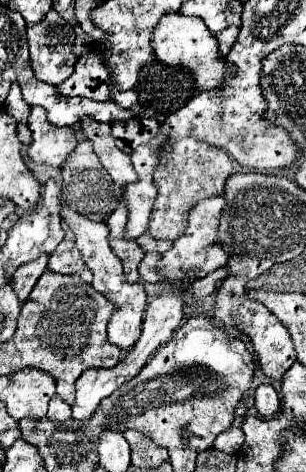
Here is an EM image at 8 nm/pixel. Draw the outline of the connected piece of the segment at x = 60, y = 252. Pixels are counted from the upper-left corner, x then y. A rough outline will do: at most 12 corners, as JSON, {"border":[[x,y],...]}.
{"border":[[67,223],[65,239],[51,253],[49,269],[79,275],[91,283],[73,231]]}

